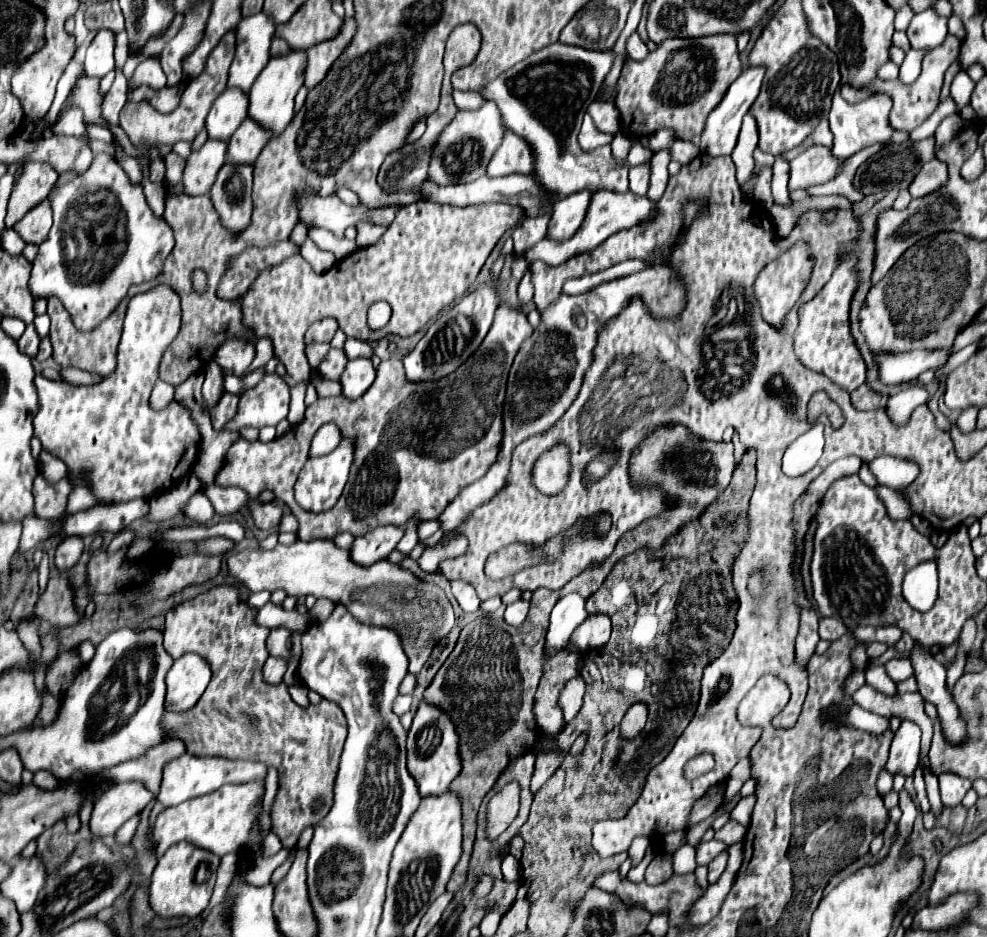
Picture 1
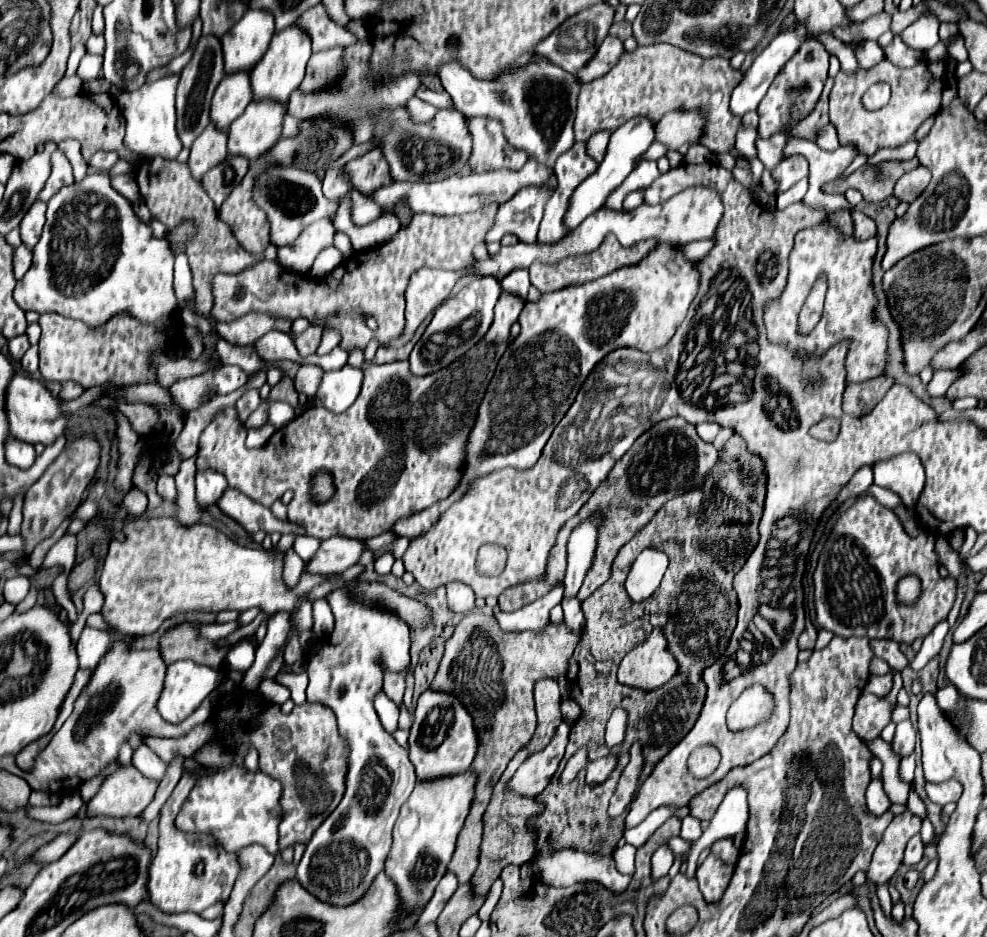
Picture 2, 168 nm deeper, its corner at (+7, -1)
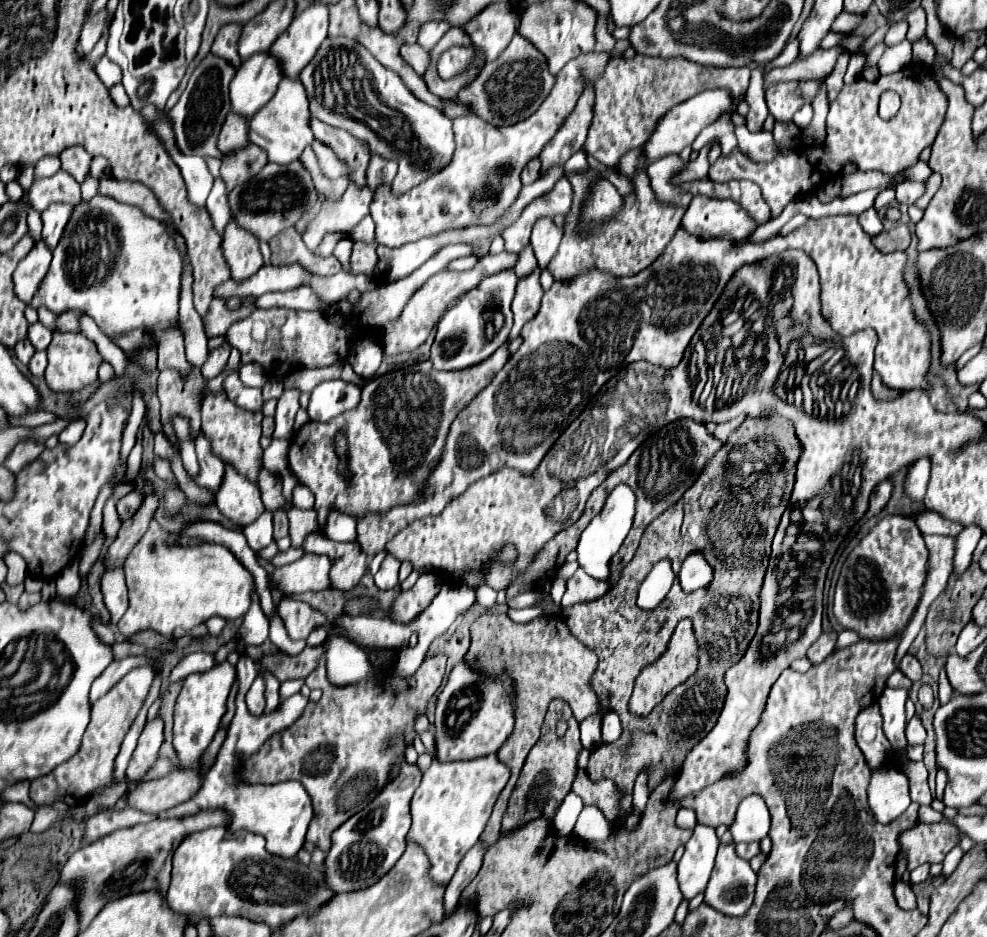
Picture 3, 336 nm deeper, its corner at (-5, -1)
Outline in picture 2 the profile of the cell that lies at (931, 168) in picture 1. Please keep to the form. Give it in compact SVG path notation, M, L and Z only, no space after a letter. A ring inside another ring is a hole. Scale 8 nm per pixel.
M918 166L896 182L894 196L898 200L904 200L904 202L912 204L922 194L922 190L928 186L928 182L930 182L930 170L924 168L924 166Z

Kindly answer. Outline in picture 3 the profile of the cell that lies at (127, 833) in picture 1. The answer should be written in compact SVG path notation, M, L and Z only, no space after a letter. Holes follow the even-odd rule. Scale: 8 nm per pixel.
M230 662L216 664L212 670L196 672L184 678L180 696L174 706L174 750L180 770L196 768L198 758L212 742L218 730L218 722L226 712L226 698L230 694L234 680L236 680L236 668Z

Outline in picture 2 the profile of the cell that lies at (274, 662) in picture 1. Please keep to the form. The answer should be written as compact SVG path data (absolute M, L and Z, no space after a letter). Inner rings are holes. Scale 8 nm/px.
M234 644L224 658L228 670L240 670L240 672L246 672L252 666L252 662L254 662L254 648L250 644L240 644L238 648Z

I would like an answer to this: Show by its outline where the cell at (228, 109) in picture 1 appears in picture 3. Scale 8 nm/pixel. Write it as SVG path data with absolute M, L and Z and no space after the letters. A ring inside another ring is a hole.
M254 54L240 64L230 82L232 110L250 120L276 92L282 72L270 54Z

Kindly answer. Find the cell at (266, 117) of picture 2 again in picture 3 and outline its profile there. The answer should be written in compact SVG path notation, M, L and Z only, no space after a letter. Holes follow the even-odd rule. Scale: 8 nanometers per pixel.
M282 80L274 98L262 106L254 118L248 124L248 138L252 144L256 144L258 148L262 148L268 154L270 162L278 162L278 164L288 164L290 160L298 160L302 150L312 142L314 134L310 132L308 126L308 100L306 100L306 92L302 88L300 80Z

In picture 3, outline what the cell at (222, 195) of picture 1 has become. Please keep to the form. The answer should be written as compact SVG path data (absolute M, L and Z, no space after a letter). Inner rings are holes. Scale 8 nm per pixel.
M248 144L240 152L228 154L222 160L222 180L226 184L226 190L232 192L236 186L242 186L250 180L252 174L258 174L268 162L266 152L260 152L260 148L254 148L254 144Z

